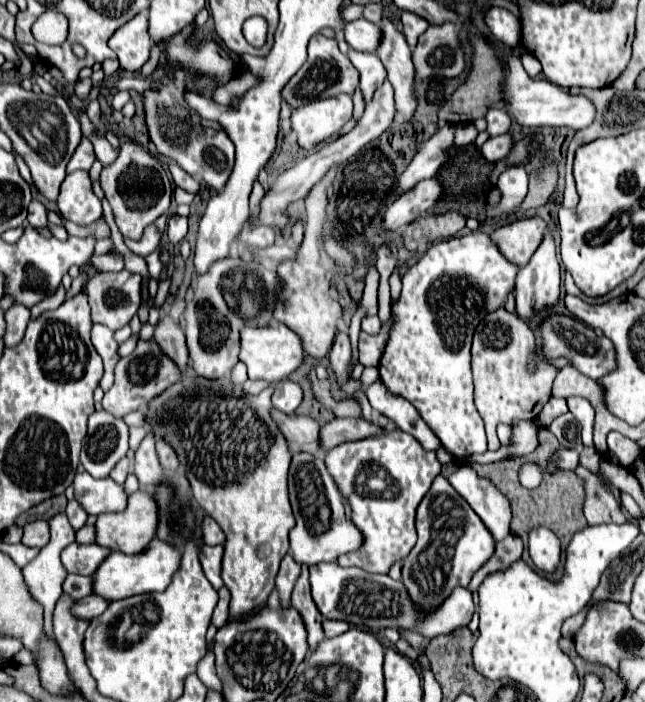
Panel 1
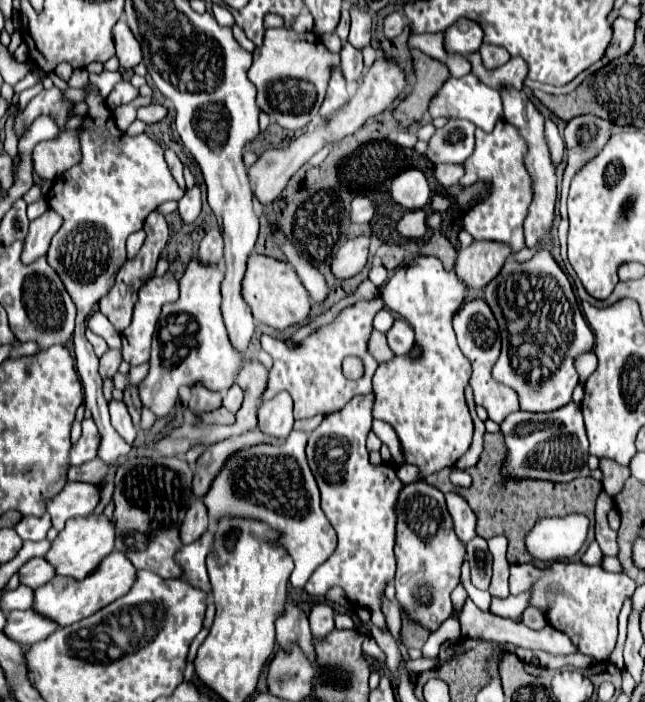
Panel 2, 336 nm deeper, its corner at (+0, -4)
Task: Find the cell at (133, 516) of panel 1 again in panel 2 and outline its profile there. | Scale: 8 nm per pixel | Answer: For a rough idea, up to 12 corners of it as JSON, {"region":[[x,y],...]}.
{"region":[[106,514],[72,518],[46,560],[80,580],[114,550]]}

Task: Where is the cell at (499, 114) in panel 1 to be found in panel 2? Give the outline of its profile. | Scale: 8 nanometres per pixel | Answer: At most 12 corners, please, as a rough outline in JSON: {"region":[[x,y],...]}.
{"region":[[450,120],[430,140],[434,164],[462,164],[474,152],[476,126]]}

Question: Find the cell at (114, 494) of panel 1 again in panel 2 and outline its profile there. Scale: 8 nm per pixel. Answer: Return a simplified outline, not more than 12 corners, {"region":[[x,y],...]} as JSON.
{"region":[[68,482],[48,500],[52,526],[94,514],[98,484]]}

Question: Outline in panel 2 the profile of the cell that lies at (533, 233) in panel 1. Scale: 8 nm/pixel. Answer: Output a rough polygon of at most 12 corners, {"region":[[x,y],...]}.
{"region":[[488,240],[458,252],[456,274],[484,290],[512,248]]}

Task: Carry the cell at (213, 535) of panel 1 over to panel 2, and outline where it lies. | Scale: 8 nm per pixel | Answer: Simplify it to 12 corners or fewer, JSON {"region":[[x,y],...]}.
{"region":[[192,502],[180,528],[182,542],[192,544],[208,532],[204,502]]}

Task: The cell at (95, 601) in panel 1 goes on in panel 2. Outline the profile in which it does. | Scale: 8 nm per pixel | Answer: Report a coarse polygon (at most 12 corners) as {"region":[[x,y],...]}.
{"region":[[30,608],[8,614],[4,634],[18,644],[46,640],[56,622]]}

